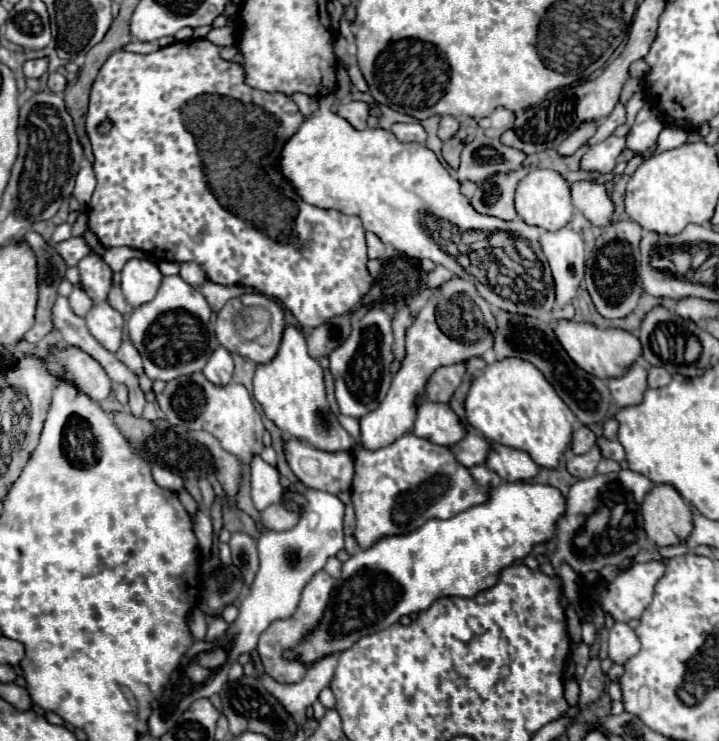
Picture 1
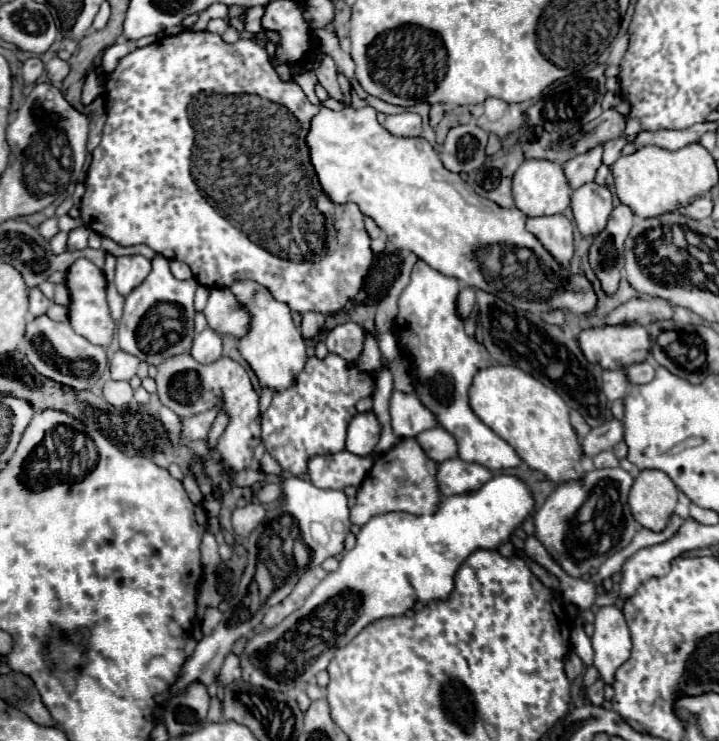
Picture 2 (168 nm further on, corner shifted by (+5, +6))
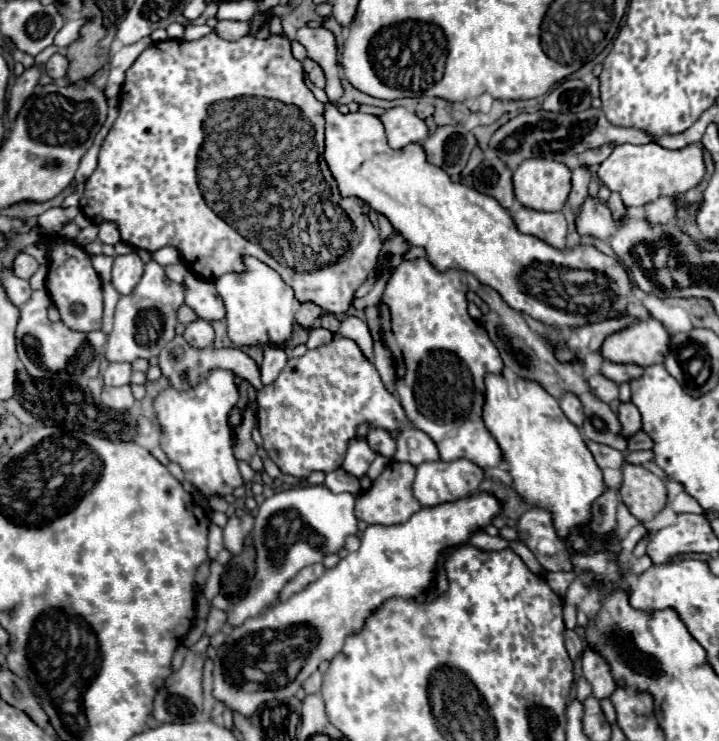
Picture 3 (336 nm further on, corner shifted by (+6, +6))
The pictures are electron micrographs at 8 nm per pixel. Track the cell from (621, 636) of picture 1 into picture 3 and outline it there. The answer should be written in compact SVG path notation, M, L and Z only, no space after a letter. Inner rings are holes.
M586 649L584 651L584 657L582 657L582 671L584 671L584 677L586 681L592 685L592 695L596 699L606 699L612 695L612 691L616 689L616 683L610 675L610 667L608 663L592 649Z

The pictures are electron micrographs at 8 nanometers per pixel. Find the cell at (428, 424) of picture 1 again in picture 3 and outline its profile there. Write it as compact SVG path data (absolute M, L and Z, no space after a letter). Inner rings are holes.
M336 335L330 343L316 349L308 349L298 359L288 359L274 383L264 385L258 393L260 405L260 433L268 457L280 467L284 475L306 477L312 471L334 471L342 465L348 441L354 437L356 425L368 423L386 431L398 431L406 425L404 409L396 395L388 393L376 367L364 357L360 347L346 337Z

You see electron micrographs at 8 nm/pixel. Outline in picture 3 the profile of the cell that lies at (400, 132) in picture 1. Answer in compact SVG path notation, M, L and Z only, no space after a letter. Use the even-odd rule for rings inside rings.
M404 107L388 109L384 115L380 115L380 121L386 129L386 137L392 149L402 149L408 143L420 143L428 137L428 127L424 119L416 117Z

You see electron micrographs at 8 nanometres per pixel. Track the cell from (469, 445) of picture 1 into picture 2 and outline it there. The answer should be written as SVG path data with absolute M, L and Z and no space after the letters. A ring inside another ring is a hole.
M435 427L435 429L429 429L429 431L419 433L417 435L417 441L425 449L425 453L433 461L437 461L437 463L443 463L445 459L457 457L457 441L443 427Z

